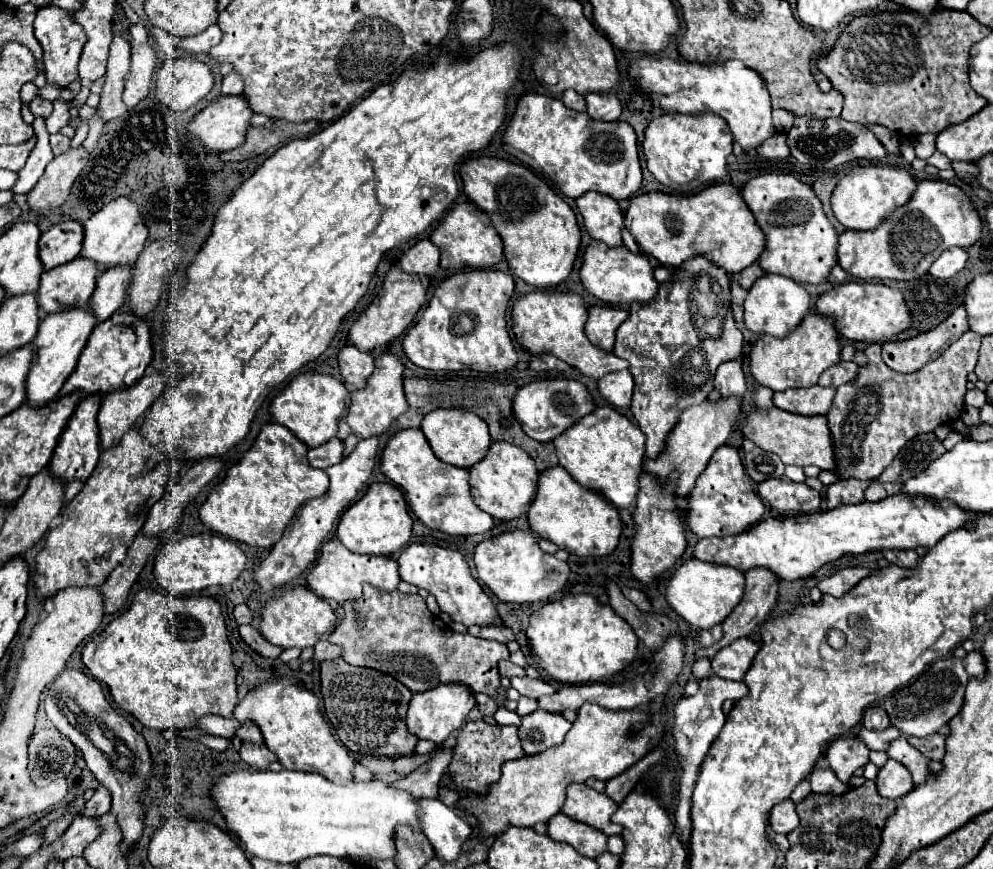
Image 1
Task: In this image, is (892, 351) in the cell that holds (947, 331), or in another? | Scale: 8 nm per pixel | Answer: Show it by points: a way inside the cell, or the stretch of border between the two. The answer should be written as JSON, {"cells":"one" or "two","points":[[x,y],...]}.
{"cells":"one","points":[[908,348]]}

